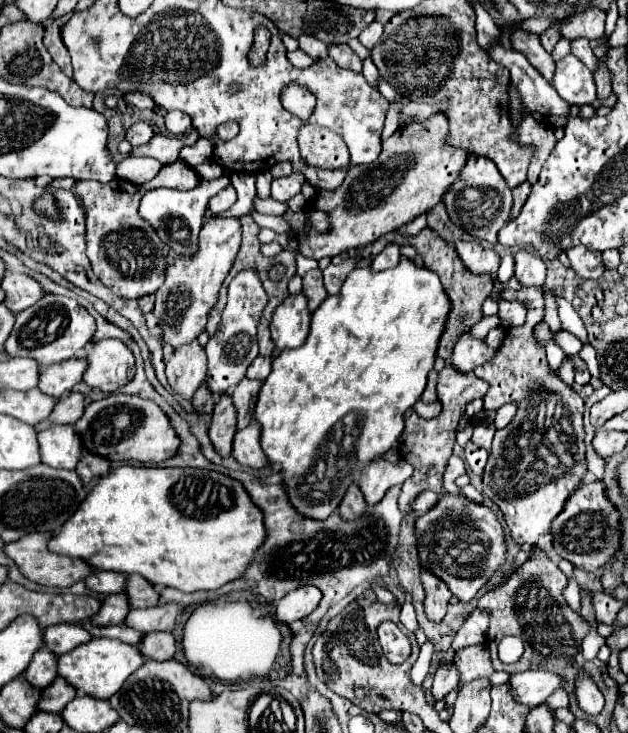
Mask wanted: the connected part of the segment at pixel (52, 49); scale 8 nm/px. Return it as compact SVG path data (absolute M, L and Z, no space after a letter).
M69 13L69 15L65 15L65 17L61 17L61 19L53 19L47 27L45 27L45 47L47 47L47 51L49 51L49 55L53 57L53 61L61 67L61 71L65 71L65 75L73 75L73 67L71 67L71 59L69 59L69 53L67 53L67 47L63 45L63 41L61 41L61 33L59 33L59 29L61 29L61 25L71 17L73 13Z

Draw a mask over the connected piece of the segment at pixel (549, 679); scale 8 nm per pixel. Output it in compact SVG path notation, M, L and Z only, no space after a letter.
M523 671L509 677L507 685L511 689L513 699L517 703L533 709L545 701L553 693L553 689L561 687L563 679L559 675L547 673L547 671Z

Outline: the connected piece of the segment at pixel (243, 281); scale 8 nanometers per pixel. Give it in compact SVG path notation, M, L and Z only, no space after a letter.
M253 269L241 271L231 281L227 307L223 311L223 321L221 321L217 333L209 339L209 343L205 347L205 353L209 359L207 387L215 399L231 393L233 387L237 387L237 383L245 377L249 363L253 363L253 359L257 357L257 353L259 353L257 325L259 325L259 319L263 315L263 309L267 307L267 301L269 301L269 297L267 297L265 289L263 289L263 285L261 285L261 281Z

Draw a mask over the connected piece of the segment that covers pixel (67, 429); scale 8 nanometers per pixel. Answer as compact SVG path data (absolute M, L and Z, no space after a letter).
M55 425L37 435L41 463L57 469L73 469L81 457L81 441L73 425Z

